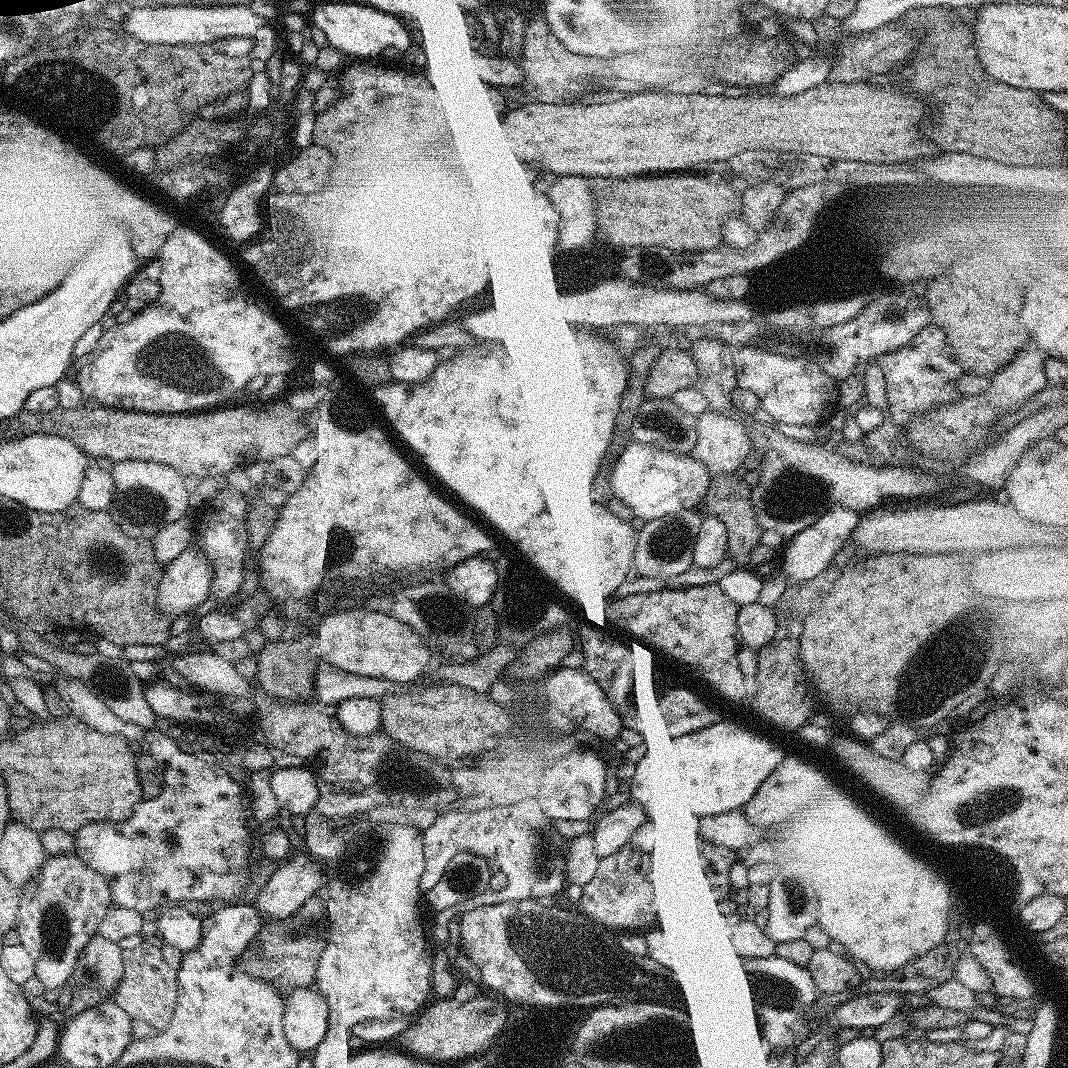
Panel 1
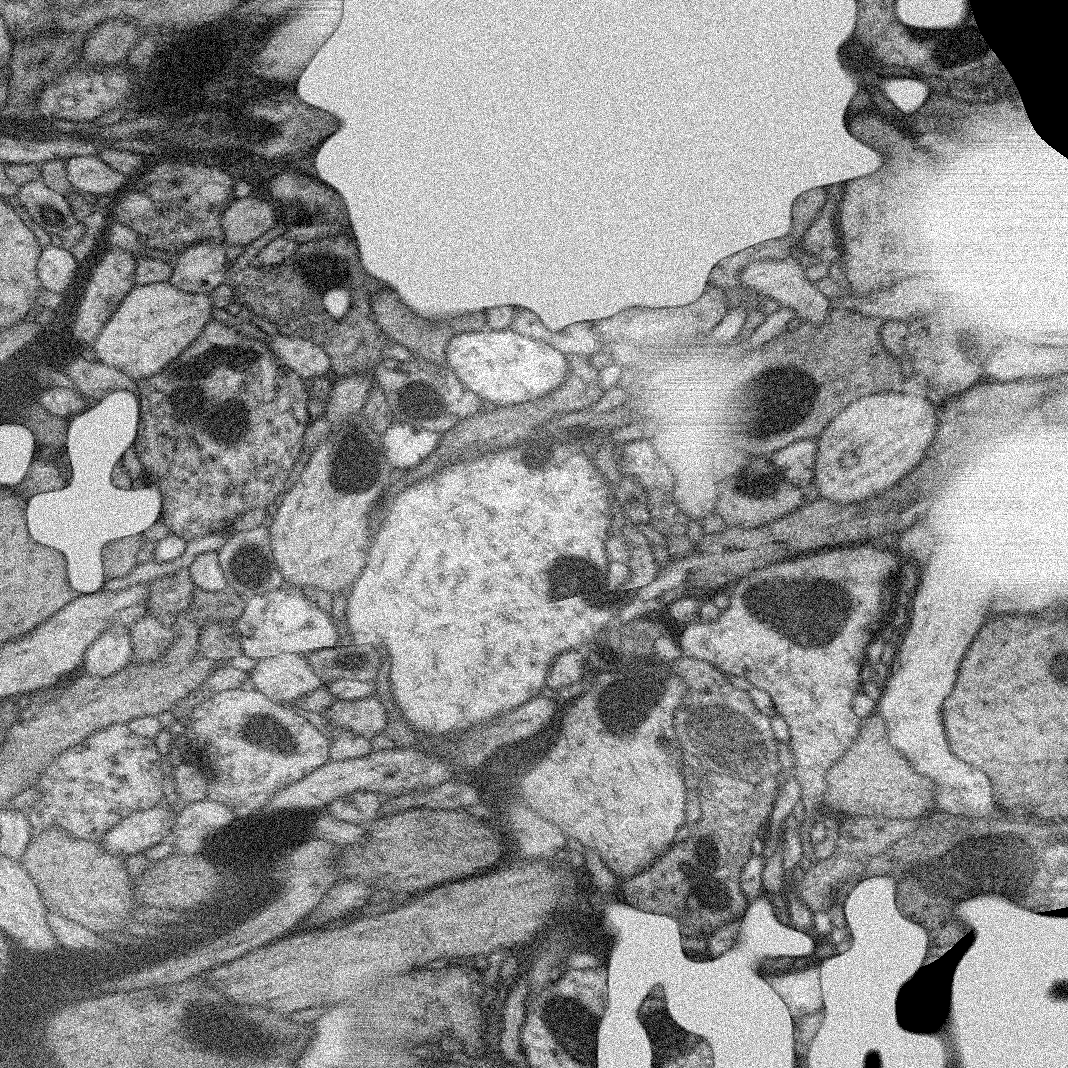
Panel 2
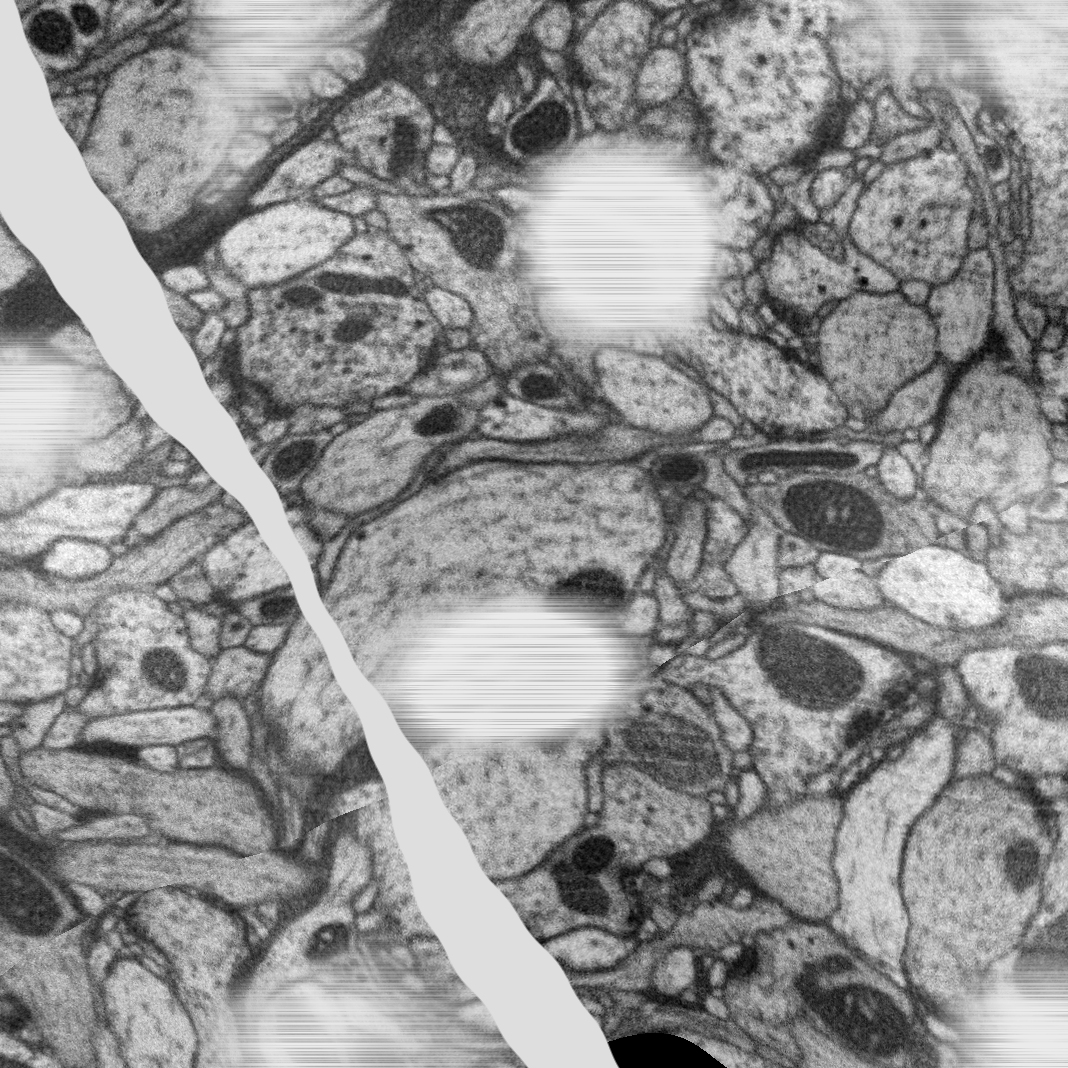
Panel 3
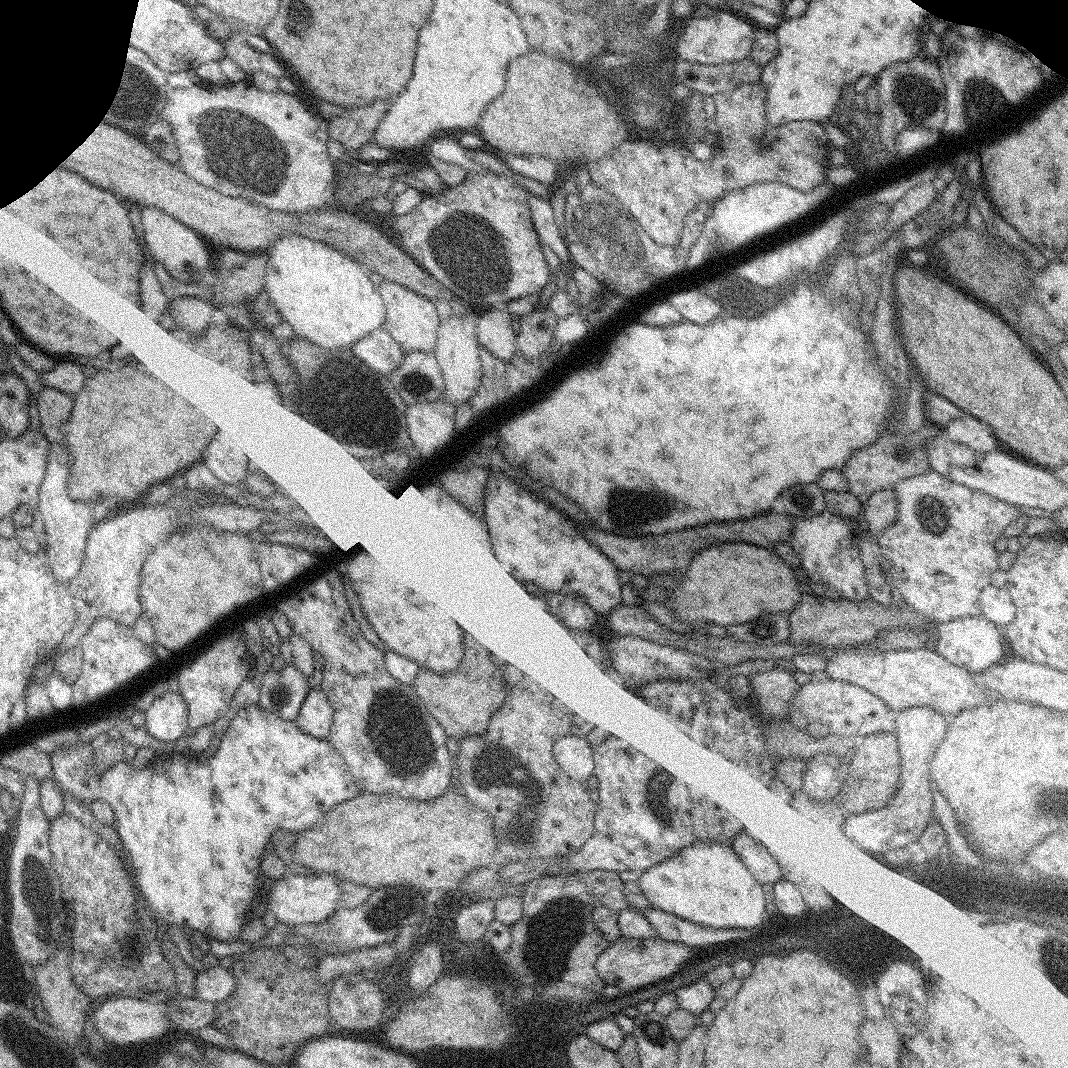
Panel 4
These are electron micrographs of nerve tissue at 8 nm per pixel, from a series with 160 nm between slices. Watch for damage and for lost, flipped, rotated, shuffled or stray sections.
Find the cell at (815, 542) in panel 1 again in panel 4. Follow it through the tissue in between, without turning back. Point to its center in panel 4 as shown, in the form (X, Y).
(974, 644)

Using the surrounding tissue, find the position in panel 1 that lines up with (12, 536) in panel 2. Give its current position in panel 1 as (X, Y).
(893, 648)

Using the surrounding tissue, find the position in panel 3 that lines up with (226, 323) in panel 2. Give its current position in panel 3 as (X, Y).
(374, 248)

